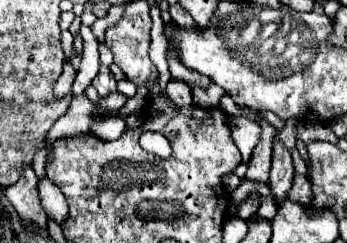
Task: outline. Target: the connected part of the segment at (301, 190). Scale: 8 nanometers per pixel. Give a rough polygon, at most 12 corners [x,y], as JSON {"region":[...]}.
{"region":[[294,174],[286,198],[298,204],[310,202],[310,182]]}

